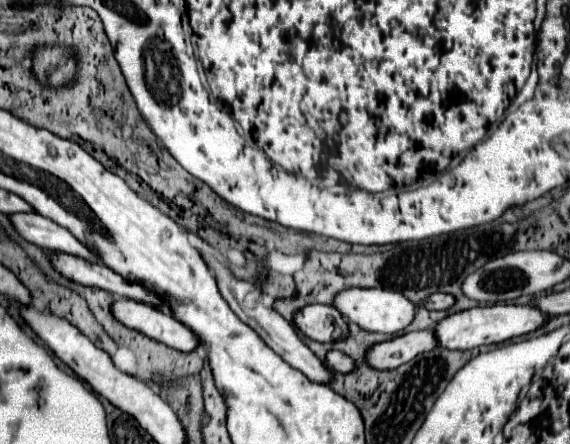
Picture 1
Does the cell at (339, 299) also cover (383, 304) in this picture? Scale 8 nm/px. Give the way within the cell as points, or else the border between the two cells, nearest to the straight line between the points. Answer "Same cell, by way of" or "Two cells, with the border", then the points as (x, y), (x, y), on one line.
Same cell, by way of (361, 297)

